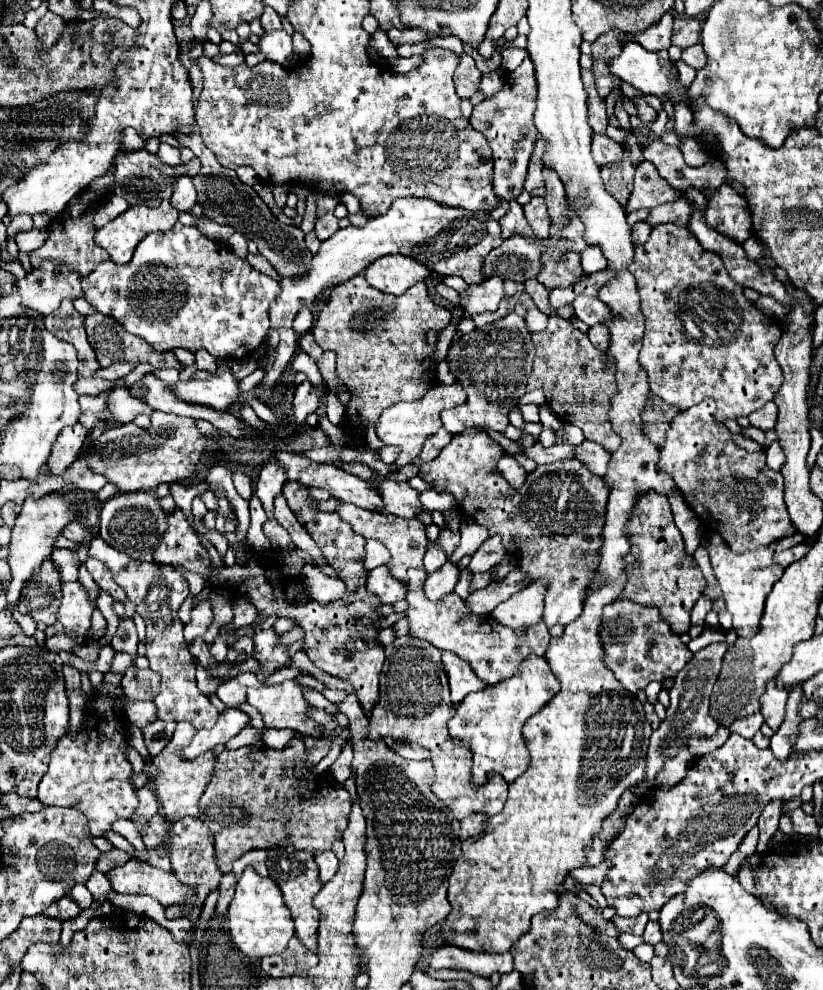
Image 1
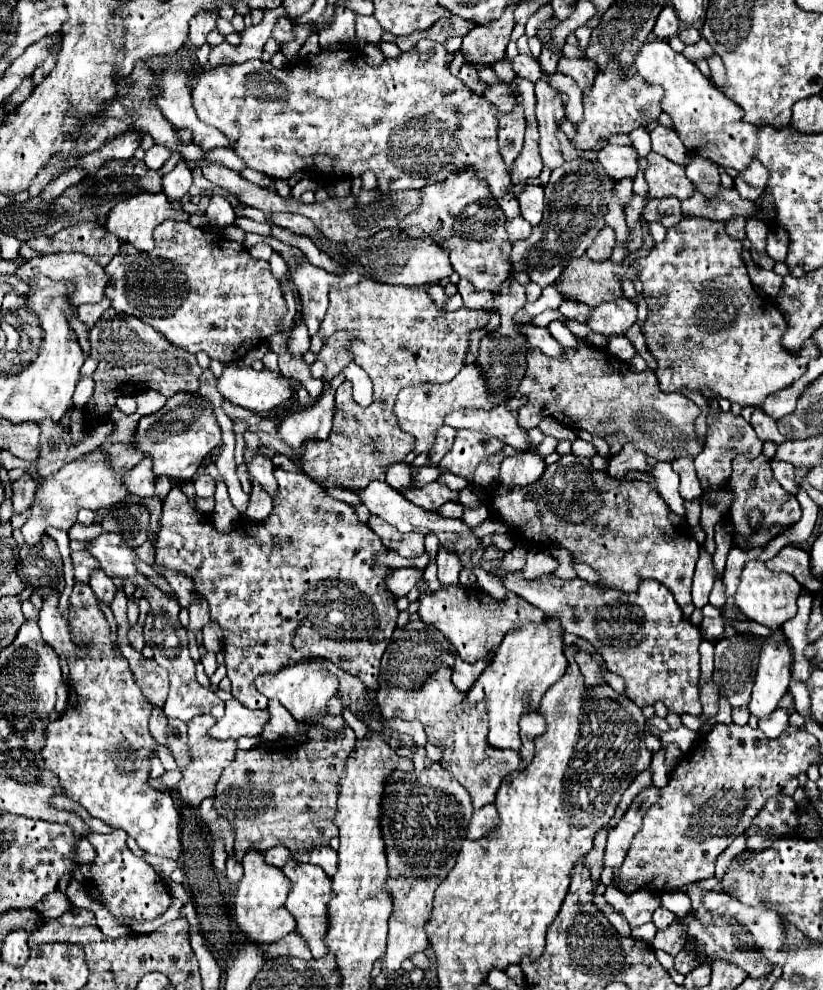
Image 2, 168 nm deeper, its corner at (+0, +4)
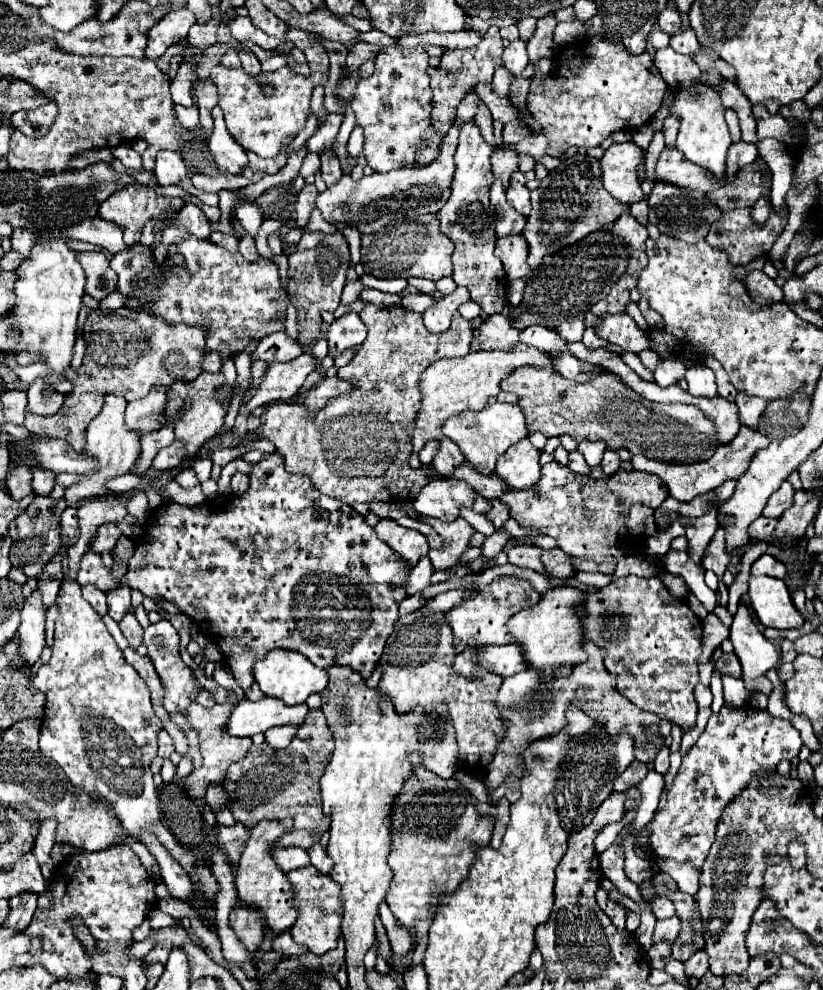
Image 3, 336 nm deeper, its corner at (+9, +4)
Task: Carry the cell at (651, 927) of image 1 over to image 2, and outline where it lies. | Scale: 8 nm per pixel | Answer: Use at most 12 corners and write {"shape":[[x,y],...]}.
{"shape":[[663,907],[653,913],[657,929],[667,929],[675,915]]}

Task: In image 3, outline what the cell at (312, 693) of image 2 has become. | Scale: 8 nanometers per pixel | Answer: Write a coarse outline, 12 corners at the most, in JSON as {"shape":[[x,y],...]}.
{"shape":[[270,651],[254,665],[268,697],[288,705],[328,685],[326,669],[302,653]]}

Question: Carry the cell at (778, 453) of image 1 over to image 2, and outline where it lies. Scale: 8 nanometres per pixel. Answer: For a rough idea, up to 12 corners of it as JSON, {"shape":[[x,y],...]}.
{"shape":[[771,459],[775,479],[789,493],[797,493],[793,465]]}

